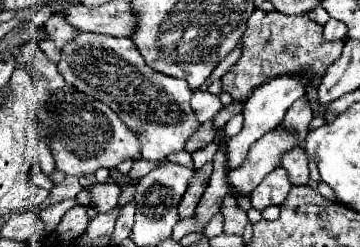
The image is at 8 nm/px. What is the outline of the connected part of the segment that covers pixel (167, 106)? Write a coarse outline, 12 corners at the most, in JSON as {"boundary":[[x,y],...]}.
{"boundary":[[80,33],[66,83],[110,105],[144,159],[182,151],[200,125],[184,79],[132,39]]}

